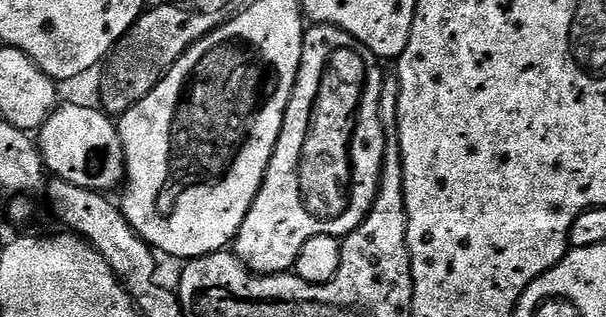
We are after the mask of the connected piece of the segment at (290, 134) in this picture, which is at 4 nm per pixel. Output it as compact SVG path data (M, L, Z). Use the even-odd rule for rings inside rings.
M313 24L306 29L303 56L295 88L283 116L283 128L273 149L263 184L231 243L232 253L254 274L283 274L297 265L297 257L311 236L344 239L366 216L381 187L385 137L379 120L382 63L359 40L337 26Z

